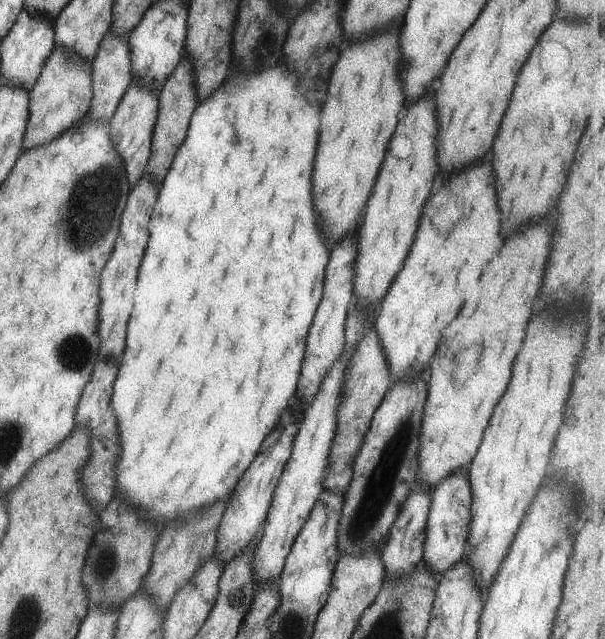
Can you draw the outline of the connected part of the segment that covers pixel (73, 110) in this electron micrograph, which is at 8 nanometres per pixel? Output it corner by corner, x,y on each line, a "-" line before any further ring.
53,48
33,87
28,91
28,118
21,152
48,144
86,115
91,95
91,66
72,52

